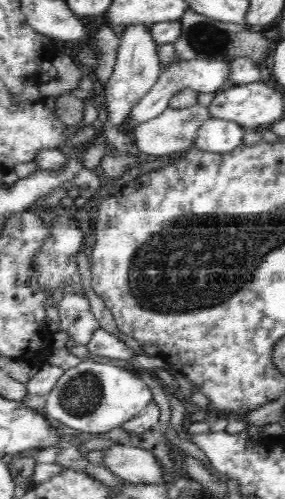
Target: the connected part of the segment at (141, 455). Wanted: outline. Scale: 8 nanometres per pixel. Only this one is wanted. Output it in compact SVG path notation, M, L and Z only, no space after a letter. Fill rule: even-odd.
M124 444L104 450L101 466L110 469L125 483L154 483L162 475L162 469L150 450Z

